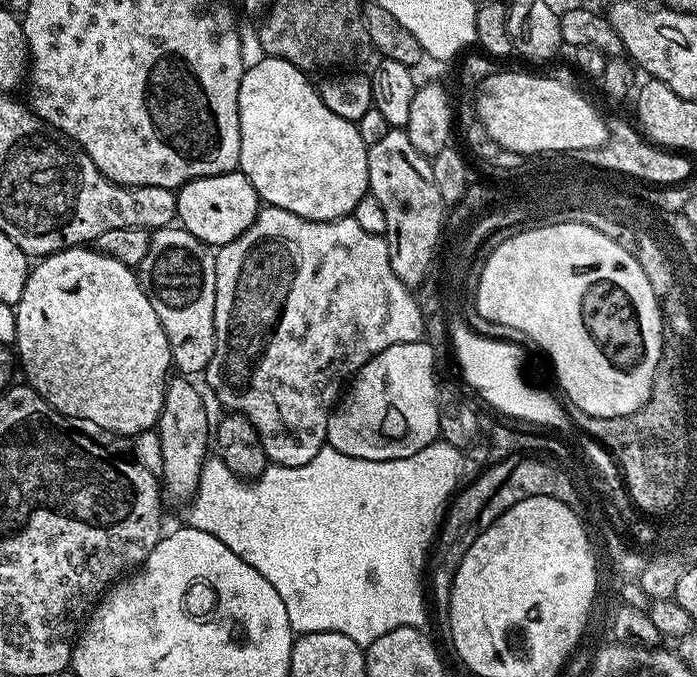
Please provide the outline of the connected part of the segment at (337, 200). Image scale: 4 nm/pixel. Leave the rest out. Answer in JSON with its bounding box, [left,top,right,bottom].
[238,56,369,220]

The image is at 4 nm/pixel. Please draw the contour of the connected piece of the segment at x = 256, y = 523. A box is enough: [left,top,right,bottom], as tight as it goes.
[187,443,463,646]

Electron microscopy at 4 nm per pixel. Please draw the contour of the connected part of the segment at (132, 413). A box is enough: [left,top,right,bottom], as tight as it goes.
[14,246,173,438]

